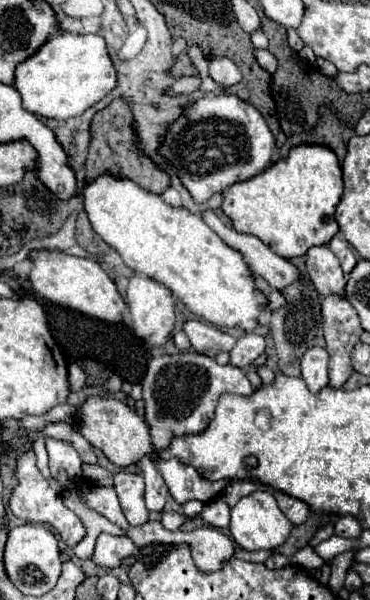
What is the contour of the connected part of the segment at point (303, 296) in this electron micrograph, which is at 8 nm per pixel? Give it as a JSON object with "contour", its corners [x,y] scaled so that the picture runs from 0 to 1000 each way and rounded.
{"contour":[[[814,460],[803,470],[792,470],[792,477],[770,477],[770,483],[759,483],[759,490],[770,493],[776,507],[738,520],[727,550],[732,550],[738,567],[743,567],[754,613],[776,627],[814,627],[808,600],[814,600],[819,587],[841,577],[841,567],[851,563],[857,550],[868,547],[868,493],[857,490],[846,470],[824,460]]]}

